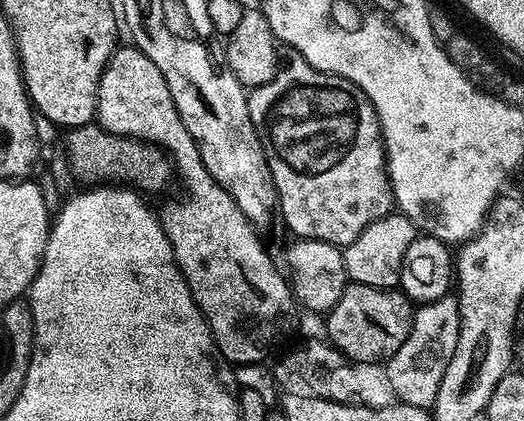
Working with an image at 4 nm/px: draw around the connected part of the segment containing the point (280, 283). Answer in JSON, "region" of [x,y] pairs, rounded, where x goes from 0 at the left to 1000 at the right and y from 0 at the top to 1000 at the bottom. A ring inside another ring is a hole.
{"region":[[[229,107],[216,121],[206,140],[202,164],[191,185],[187,202],[187,221],[183,223],[183,283],[189,299],[200,311],[218,316],[219,321],[239,321],[244,330],[263,330],[279,340],[288,340],[300,349],[311,349],[315,361],[324,371],[334,404],[340,416],[351,423],[351,454],[359,463],[351,463],[345,473],[328,473],[313,494],[303,494],[302,518],[305,532],[313,539],[317,563],[328,575],[328,589],[336,603],[336,627],[344,634],[353,653],[370,656],[370,698],[374,720],[382,729],[382,739],[389,746],[389,758],[397,765],[397,777],[405,786],[405,798],[412,812],[412,827],[424,836],[437,865],[450,862],[496,862],[557,784],[565,777],[565,739],[569,741],[569,722],[557,698],[557,684],[552,665],[546,660],[544,646],[527,637],[523,618],[511,608],[511,596],[504,589],[496,572],[490,542],[483,539],[481,527],[462,506],[462,496],[454,496],[454,487],[447,477],[447,468],[439,468],[439,458],[431,458],[431,449],[424,449],[424,439],[416,439],[416,430],[408,430],[408,420],[401,420],[401,411],[393,401],[393,392],[385,382],[385,363],[378,354],[374,330],[363,316],[363,306],[355,306],[355,297],[347,287],[347,278],[340,268],[340,259],[332,249],[332,230],[324,230],[324,202],[317,202],[317,183],[309,183],[309,173],[302,173],[302,154],[294,154],[294,145],[286,145],[286,135],[279,135],[279,126],[271,126],[258,107]]]}

